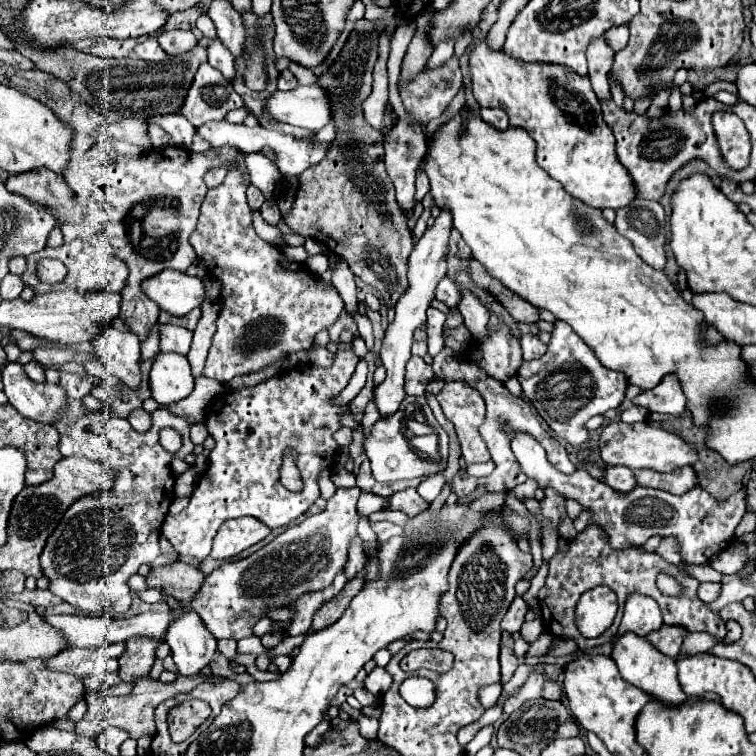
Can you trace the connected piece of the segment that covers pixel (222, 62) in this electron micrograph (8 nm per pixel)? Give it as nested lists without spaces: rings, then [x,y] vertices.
[[[213,40],[207,46],[209,52],[209,64],[213,68],[217,68],[223,76],[227,76],[227,80],[235,80],[235,58],[231,56],[231,52],[223,46],[221,40]]]

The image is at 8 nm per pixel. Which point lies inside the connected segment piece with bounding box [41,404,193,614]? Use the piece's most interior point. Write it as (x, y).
(103, 538)

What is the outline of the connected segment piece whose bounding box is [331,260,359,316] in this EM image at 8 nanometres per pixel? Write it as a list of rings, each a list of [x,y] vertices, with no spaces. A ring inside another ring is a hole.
[[[337,260],[337,270],[335,270],[331,282],[337,288],[339,296],[343,298],[345,310],[349,312],[349,316],[353,316],[359,310],[359,300],[355,296],[357,286],[355,286],[355,276],[349,272],[349,268],[347,268],[347,264],[343,260]]]

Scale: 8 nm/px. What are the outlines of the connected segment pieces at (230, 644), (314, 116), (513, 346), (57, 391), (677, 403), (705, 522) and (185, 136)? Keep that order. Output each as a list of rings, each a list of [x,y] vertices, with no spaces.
[[[219,640],[217,642],[217,648],[219,648],[219,652],[225,656],[225,658],[229,658],[229,660],[233,660],[235,656],[237,656],[237,642],[235,640]]]
[[[297,86],[289,92],[273,92],[265,98],[267,114],[283,124],[307,128],[311,132],[319,132],[329,120],[329,102],[327,94],[321,86]]]
[[[491,316],[489,330],[491,336],[487,340],[479,340],[483,360],[476,361],[470,356],[468,358],[485,368],[489,376],[505,382],[517,372],[521,364],[521,346],[519,340],[511,336],[509,328],[497,316]]]
[[[7,362],[3,368],[3,384],[9,402],[25,416],[43,424],[57,422],[65,412],[63,386],[33,382],[19,362]]]
[[[665,376],[653,390],[647,390],[645,394],[637,396],[633,402],[651,412],[665,412],[679,416],[683,414],[687,400],[679,380],[675,380],[675,376]]]
[[[511,432],[511,450],[517,462],[523,468],[523,474],[537,482],[541,490],[555,488],[565,498],[577,500],[583,508],[593,512],[589,524],[599,524],[607,534],[613,548],[627,546],[643,546],[653,534],[675,536],[681,546],[681,558],[687,564],[705,564],[713,556],[721,554],[731,546],[735,538],[735,528],[745,514],[747,508],[747,492],[741,490],[727,498],[725,502],[717,502],[703,488],[693,488],[683,496],[675,496],[663,490],[651,490],[643,486],[635,486],[627,496],[623,492],[615,492],[601,480],[593,478],[587,470],[575,470],[573,474],[561,474],[555,470],[545,458],[543,446],[525,432]]]
[[[181,112],[163,114],[163,116],[151,116],[151,118],[147,118],[147,124],[149,126],[151,124],[159,124],[173,138],[173,144],[177,148],[183,148],[183,150],[191,148],[191,142],[193,142],[193,136],[195,136],[195,128],[191,128],[189,120],[183,120]]]

